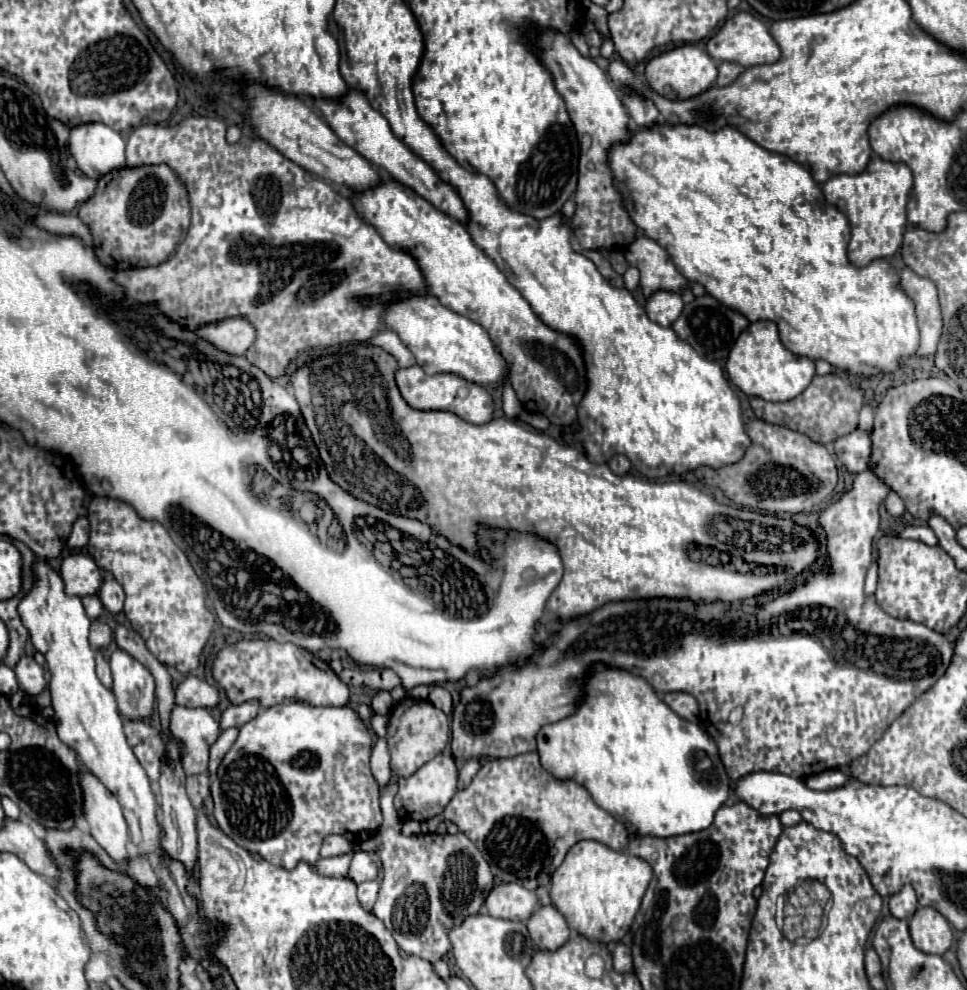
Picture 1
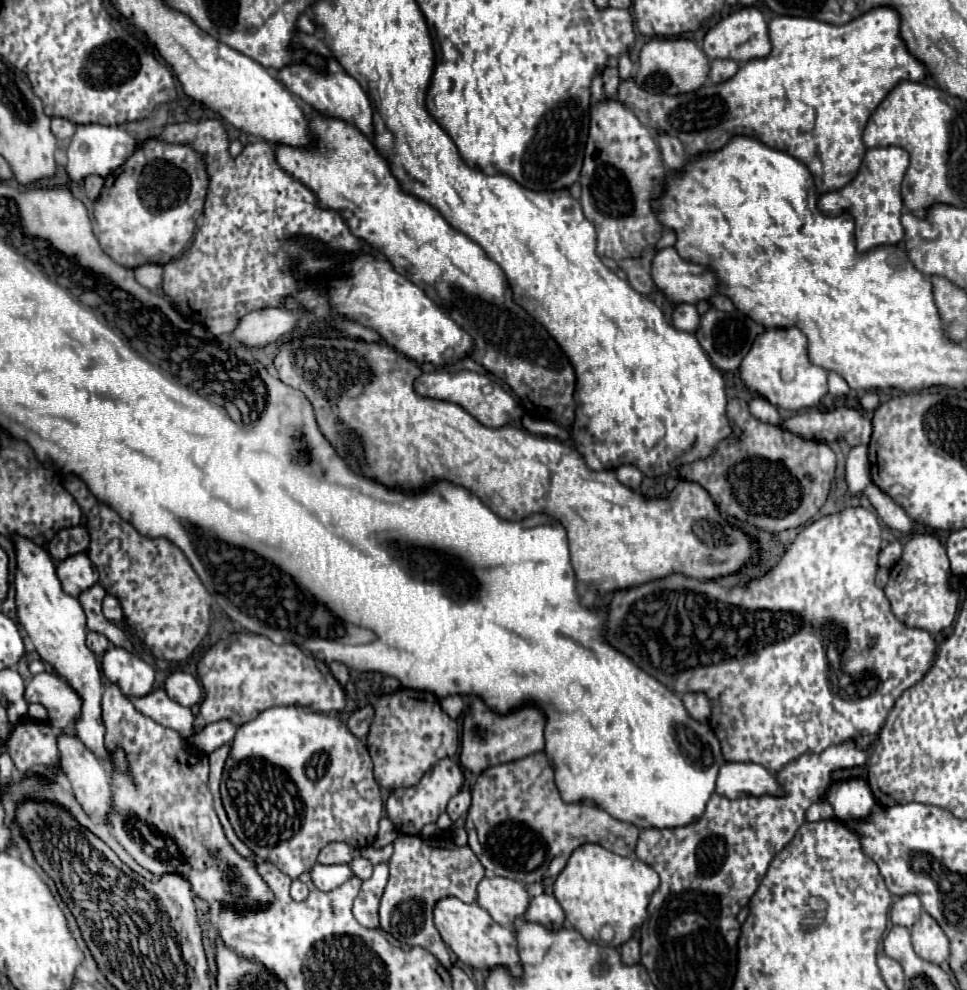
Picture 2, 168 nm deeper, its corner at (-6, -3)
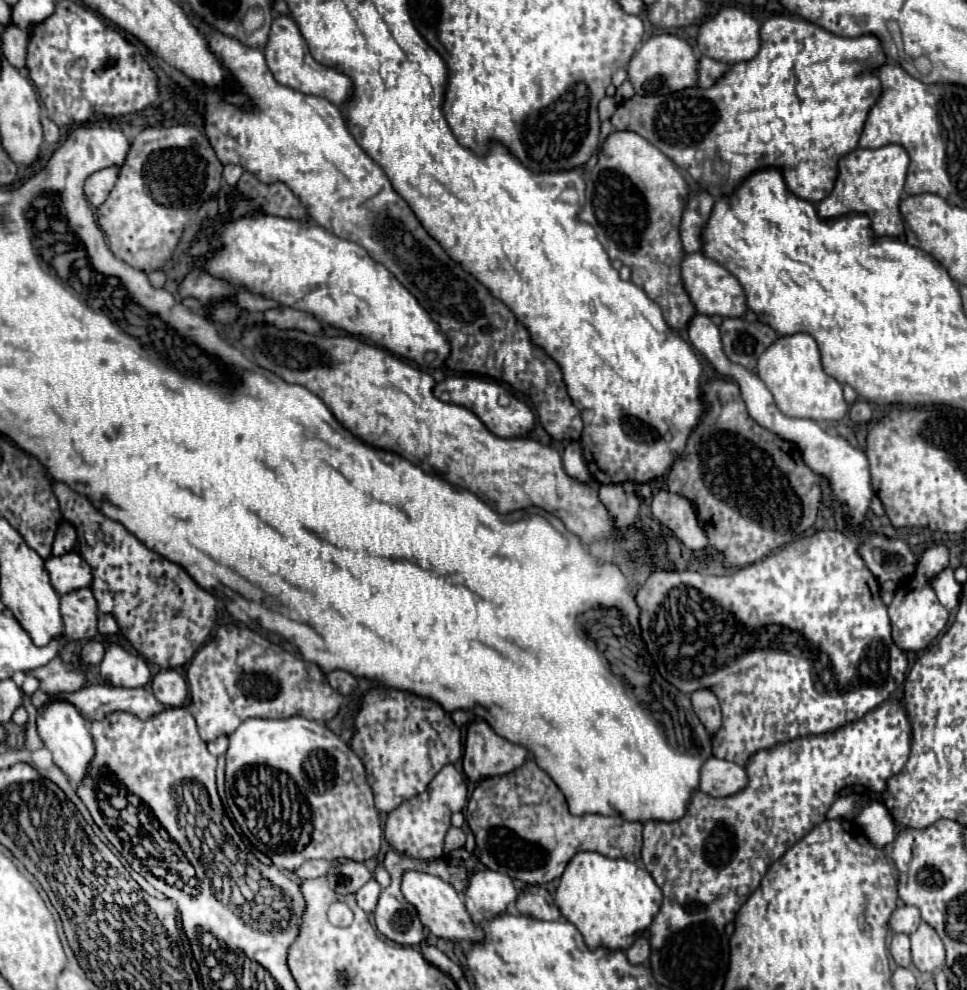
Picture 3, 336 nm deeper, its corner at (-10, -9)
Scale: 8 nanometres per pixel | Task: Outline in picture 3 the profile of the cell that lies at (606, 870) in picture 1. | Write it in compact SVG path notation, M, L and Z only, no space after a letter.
M579 851L569 861L555 893L561 915L579 929L589 949L629 949L635 935L651 925L661 901L663 893L651 873L627 859L609 859L597 851Z

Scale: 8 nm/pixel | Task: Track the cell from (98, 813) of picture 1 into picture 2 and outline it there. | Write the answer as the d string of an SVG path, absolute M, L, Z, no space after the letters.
M59 735L59 767L69 779L75 799L81 803L81 807L95 817L107 819L111 811L111 785L109 785L109 771L101 763L101 759L89 751L83 741L79 741L75 735Z

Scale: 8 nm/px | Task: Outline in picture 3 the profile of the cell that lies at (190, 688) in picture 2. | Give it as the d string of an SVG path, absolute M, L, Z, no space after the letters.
M173 669L157 673L151 681L151 687L155 697L159 697L165 707L183 707L189 695L187 681Z

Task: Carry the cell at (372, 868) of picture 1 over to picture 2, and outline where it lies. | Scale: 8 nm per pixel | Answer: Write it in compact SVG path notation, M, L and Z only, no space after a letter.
M355 857L351 863L349 863L353 875L357 875L359 879L369 879L371 877L371 871L373 871L373 865L369 859L365 857Z

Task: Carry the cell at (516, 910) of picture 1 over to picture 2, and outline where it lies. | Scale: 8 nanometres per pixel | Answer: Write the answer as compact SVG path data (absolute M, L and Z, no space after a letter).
M493 875L481 879L475 903L483 907L493 917L493 921L503 927L509 927L517 917L527 911L529 895L525 887L515 879Z

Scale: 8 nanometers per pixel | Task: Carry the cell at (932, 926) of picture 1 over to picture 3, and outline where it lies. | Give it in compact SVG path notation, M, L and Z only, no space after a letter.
M921 923L919 929L911 935L911 957L913 965L927 973L933 973L945 965L943 941L931 925Z

